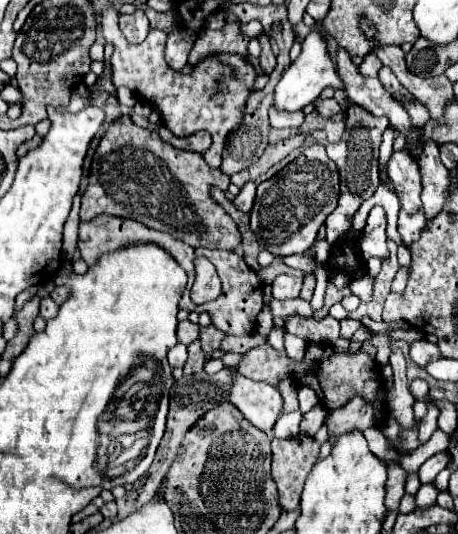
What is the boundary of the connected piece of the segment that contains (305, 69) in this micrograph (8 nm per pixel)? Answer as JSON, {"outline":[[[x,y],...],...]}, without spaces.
{"outline":[[[310,32],[302,42],[302,54],[290,64],[290,68],[282,74],[280,82],[276,84],[276,88],[274,88],[274,104],[272,106],[276,110],[288,110],[288,112],[302,110],[304,106],[312,104],[326,86],[342,88],[342,82],[336,76],[336,70],[334,70],[334,64],[330,60],[330,54],[326,50],[324,38],[318,32]]]}

